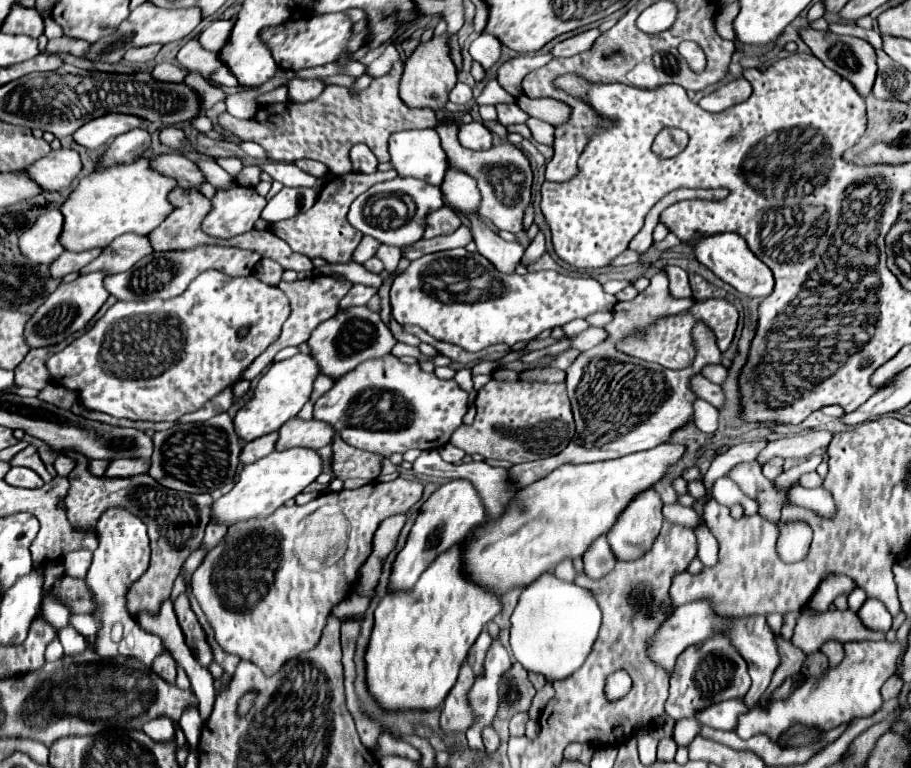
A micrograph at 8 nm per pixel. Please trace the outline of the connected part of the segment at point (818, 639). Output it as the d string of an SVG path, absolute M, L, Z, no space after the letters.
M803 608L791 644L801 648L805 654L813 654L831 638L845 644L851 640L879 640L885 638L885 634L867 630L859 616L849 609L809 614L809 610Z

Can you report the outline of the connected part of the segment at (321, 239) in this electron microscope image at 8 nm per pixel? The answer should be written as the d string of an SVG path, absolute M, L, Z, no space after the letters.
M395 170L389 172L373 172L373 174L361 174L361 172L351 172L351 174L343 174L343 176L331 176L327 178L327 182L323 184L315 206L311 206L307 212L297 214L285 222L277 222L271 224L271 232L277 230L277 236L281 240L285 240L295 252L305 254L309 258L317 258L321 256L327 262L351 262L351 254L357 248L357 242L361 242L363 234L359 230L355 230L349 222L347 222L347 212L351 202L363 194L365 190L369 190L373 184L385 182L395 178Z

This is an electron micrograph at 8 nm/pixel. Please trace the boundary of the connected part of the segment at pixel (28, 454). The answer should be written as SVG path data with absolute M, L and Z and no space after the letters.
M27 446L25 450L21 450L11 462L13 462L13 466L25 466L25 468L35 470L35 472L43 478L43 482L49 482L49 480L53 478L53 476L45 470L45 466L43 466L43 462L41 462L41 458L39 458L35 446Z

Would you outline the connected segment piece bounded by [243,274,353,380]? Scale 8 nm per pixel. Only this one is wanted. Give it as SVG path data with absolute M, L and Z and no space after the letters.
M315 274L315 276L309 276L309 278L303 278L303 280L295 280L295 282L279 282L279 288L287 294L289 302L291 302L291 316L287 318L287 322L283 324L283 332L281 336L245 370L243 378L245 380L253 380L255 376L259 376L263 372L263 368L267 364L271 364L273 356L281 350L281 348L287 348L287 346L299 346L303 342L307 342L307 338L311 336L311 332L327 318L331 318L337 310L339 310L339 302L341 298L349 292L353 284L349 280L337 280L337 278L331 278L331 276L323 276L323 274Z

